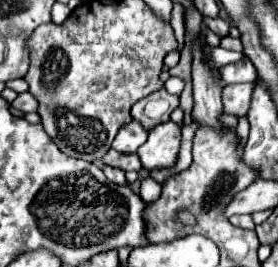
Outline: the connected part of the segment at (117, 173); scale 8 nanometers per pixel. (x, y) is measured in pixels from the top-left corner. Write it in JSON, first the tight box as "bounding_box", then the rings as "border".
{"bounding_box":[99,164,127,184],"border":[[[99,164],[101,166],[101,170],[105,172],[105,176],[111,180],[111,182],[117,182],[117,184],[127,184],[127,180],[125,180],[125,172],[123,170],[119,170],[119,168],[113,168],[113,166],[107,166],[107,164]]]}

